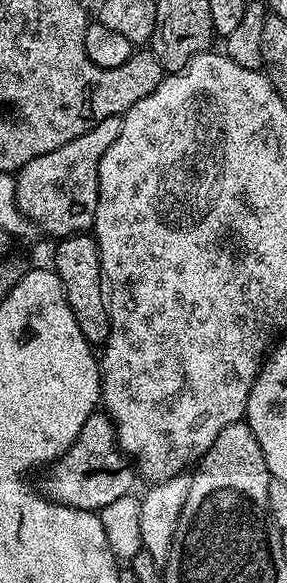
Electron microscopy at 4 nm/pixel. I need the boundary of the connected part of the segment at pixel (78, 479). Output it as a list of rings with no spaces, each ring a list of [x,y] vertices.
[[[103,411],[93,412],[85,419],[85,427],[81,427],[69,451],[51,462],[43,475],[41,489],[50,501],[92,511],[109,507],[109,503],[128,496],[137,482],[137,470],[115,438],[115,424]]]

